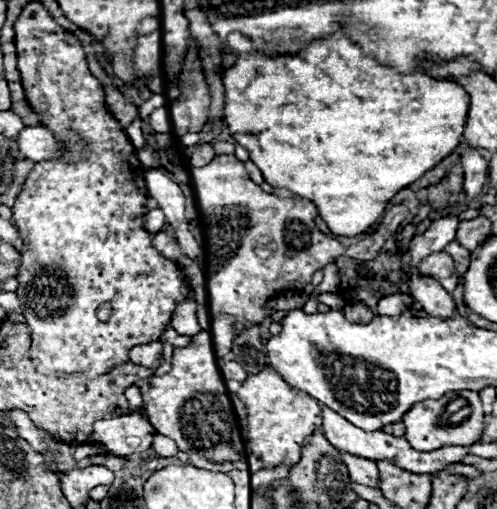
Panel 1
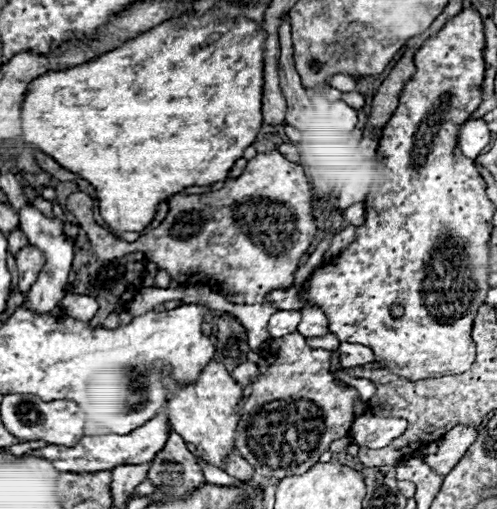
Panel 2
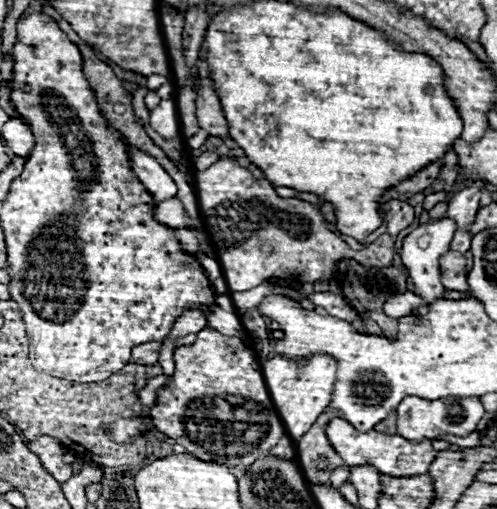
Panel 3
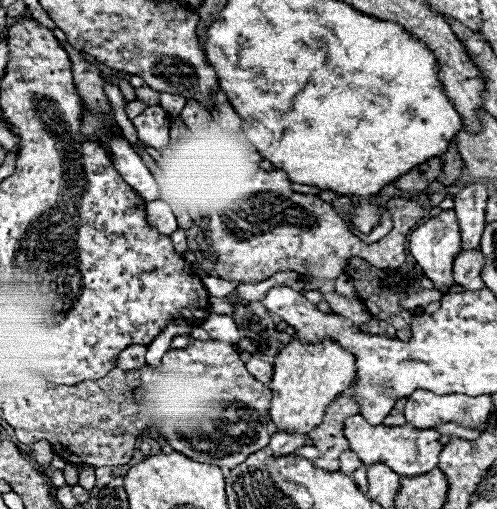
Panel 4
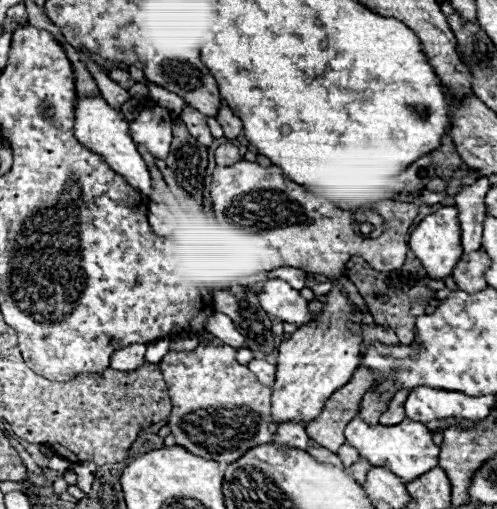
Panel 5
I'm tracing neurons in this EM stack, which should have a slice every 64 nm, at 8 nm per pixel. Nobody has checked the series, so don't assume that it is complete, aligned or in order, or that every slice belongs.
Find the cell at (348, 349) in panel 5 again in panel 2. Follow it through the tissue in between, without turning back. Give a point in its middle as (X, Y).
(206, 418)

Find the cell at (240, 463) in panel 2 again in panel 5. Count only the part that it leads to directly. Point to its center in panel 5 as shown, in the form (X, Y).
(293, 435)

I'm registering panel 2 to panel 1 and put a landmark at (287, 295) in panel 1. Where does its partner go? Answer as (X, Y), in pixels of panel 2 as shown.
(193, 291)

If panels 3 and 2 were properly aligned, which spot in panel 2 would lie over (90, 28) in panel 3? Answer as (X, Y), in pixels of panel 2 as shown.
(409, 29)

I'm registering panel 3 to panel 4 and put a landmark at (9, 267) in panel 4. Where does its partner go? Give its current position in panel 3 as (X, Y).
(18, 264)

